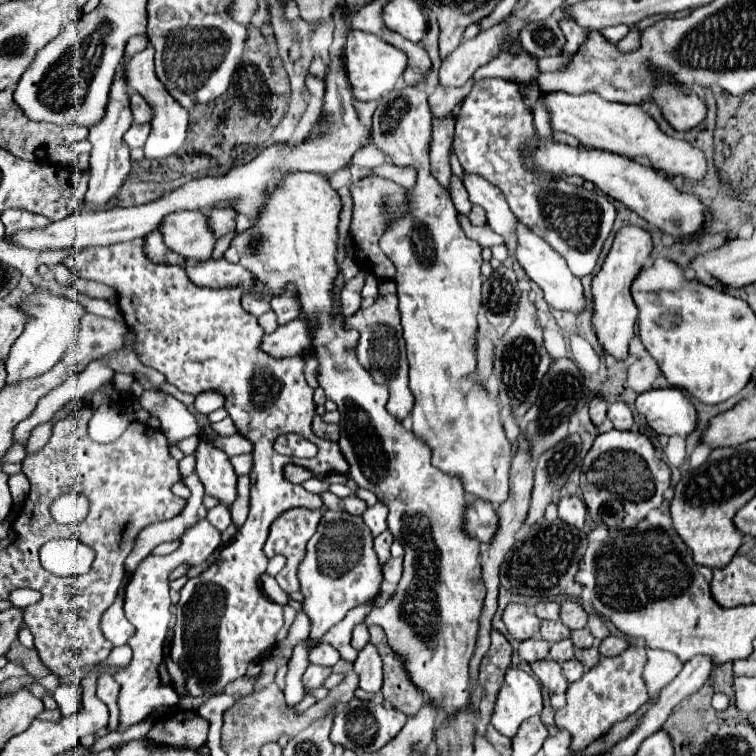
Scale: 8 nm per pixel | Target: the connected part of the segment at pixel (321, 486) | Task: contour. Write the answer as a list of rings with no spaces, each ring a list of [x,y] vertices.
[[[311,478],[311,480],[303,482],[303,488],[305,488],[305,490],[309,490],[309,492],[313,492],[313,494],[323,494],[323,492],[327,492],[327,490],[329,490],[329,484],[327,484],[325,480]]]

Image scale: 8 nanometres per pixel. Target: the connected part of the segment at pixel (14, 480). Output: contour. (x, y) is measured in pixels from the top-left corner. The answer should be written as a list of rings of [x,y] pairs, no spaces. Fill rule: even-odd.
[[[23,472],[9,476],[9,492],[11,492],[14,505],[21,505],[29,492],[29,480]]]

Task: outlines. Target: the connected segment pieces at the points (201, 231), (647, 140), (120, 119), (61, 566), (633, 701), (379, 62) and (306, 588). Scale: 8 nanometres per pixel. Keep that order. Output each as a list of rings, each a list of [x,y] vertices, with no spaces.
[[[179,210],[165,216],[159,224],[163,242],[187,260],[207,260],[213,252],[215,238],[207,226],[207,216],[199,210]]]
[[[567,92],[547,94],[545,104],[551,112],[553,130],[567,132],[567,134],[579,138],[579,142],[585,146],[621,154],[631,160],[647,158],[651,168],[665,172],[669,176],[681,176],[685,180],[703,180],[707,174],[707,160],[705,160],[703,150],[699,150],[697,146],[693,146],[685,140],[677,140],[677,138],[663,134],[659,130],[657,122],[635,104],[607,102],[607,100],[599,98],[597,94],[573,96]]]
[[[117,74],[111,84],[107,112],[103,114],[103,120],[99,120],[99,124],[95,124],[95,128],[91,128],[89,132],[89,142],[93,144],[93,150],[91,150],[91,160],[89,160],[91,180],[89,180],[89,190],[85,192],[85,200],[83,200],[87,206],[93,206],[93,208],[105,206],[111,198],[119,194],[125,178],[129,176],[131,160],[129,160],[129,148],[123,142],[123,134],[127,132],[131,124],[133,124],[133,116],[131,116],[131,106],[129,106],[127,80],[123,80],[123,74]]]
[[[75,538],[51,540],[41,548],[41,564],[45,570],[53,572],[55,576],[81,576],[87,574],[95,552]]]
[[[629,646],[625,652],[613,658],[601,658],[595,668],[587,670],[581,680],[569,684],[567,688],[567,704],[557,710],[555,724],[567,732],[571,732],[573,750],[583,750],[587,744],[603,736],[615,722],[625,720],[639,706],[649,700],[645,680],[641,676],[643,666],[647,662],[645,648]]]
[[[353,30],[349,34],[349,42],[345,48],[345,60],[347,60],[349,82],[353,86],[353,94],[357,100],[379,100],[381,96],[385,96],[397,86],[397,82],[403,78],[403,72],[407,68],[407,56],[403,50],[363,30]]]
[[[327,510],[317,532],[307,544],[307,554],[299,564],[299,584],[304,596],[303,612],[309,614],[313,626],[309,638],[319,640],[329,628],[339,624],[357,604],[373,598],[381,588],[383,576],[373,550],[373,536],[361,516]]]

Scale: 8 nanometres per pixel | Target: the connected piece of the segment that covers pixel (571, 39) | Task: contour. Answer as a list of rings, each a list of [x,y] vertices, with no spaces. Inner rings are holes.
[[[565,16],[559,20],[559,24],[561,24],[561,30],[565,32],[566,38],[566,43],[563,47],[563,55],[572,55],[577,51],[577,46],[587,38],[589,30],[575,26],[573,20],[571,20],[571,18],[565,18]]]

